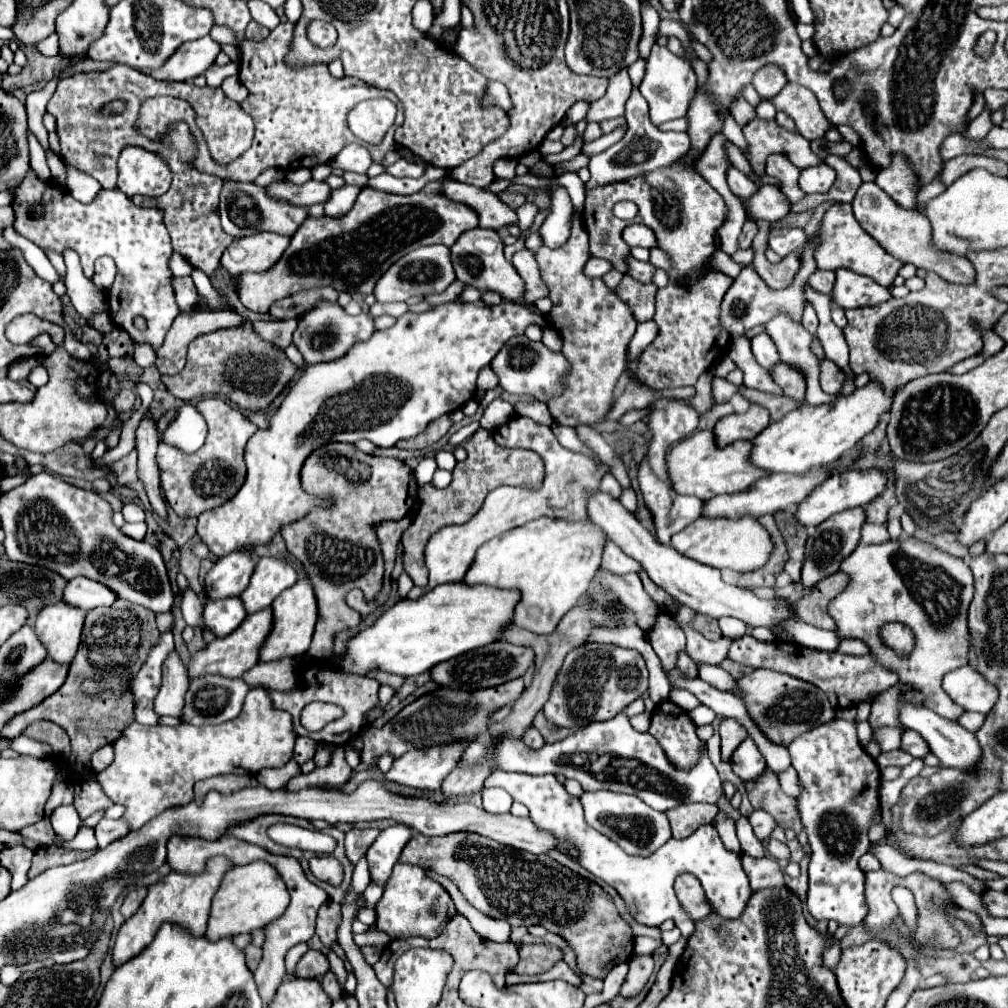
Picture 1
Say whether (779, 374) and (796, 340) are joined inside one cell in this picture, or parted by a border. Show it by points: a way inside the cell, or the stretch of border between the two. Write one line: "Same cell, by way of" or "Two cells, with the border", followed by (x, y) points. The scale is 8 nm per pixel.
Two cells, with the border (781, 362), (789, 365), (791, 370), (795, 370), (795, 372), (803, 375), (803, 380), (806, 382), (805, 398), (807, 404)

